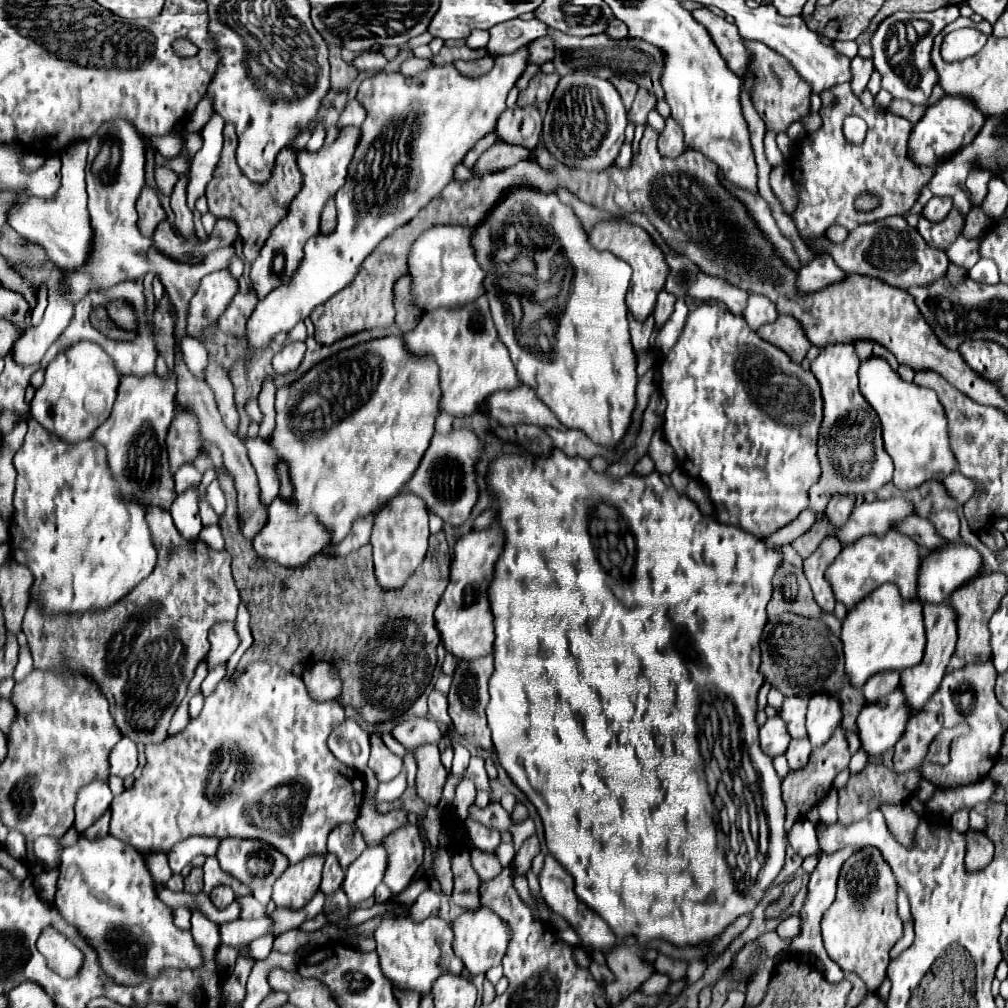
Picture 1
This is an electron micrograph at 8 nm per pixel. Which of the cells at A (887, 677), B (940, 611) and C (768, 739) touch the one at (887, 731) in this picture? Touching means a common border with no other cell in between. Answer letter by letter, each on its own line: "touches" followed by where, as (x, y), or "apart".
A: touches (882, 697)
B: touches (906, 700)
C: apart

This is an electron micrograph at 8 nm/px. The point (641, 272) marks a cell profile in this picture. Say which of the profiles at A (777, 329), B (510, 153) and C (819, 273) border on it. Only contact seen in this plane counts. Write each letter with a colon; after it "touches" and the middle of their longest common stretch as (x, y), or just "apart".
A: apart
B: apart
C: apart

